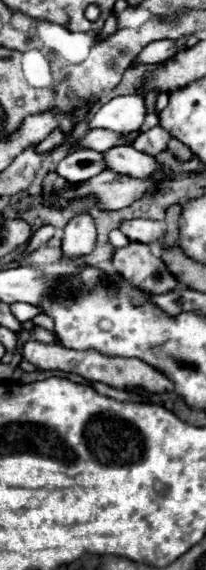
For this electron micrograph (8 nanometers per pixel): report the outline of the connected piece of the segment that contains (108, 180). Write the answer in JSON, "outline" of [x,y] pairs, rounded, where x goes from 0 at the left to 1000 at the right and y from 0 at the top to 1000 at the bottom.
{"outline":[[[515,296],[466,311],[447,311],[427,321],[388,321],[388,325],[330,321],[330,328],[311,328],[291,342],[320,353],[350,353],[350,349],[388,349],[466,339],[505,367],[592,367],[592,363],[621,363],[650,349],[670,349],[699,335],[738,332],[786,314],[796,307],[757,307],[728,314],[650,314]]]}

